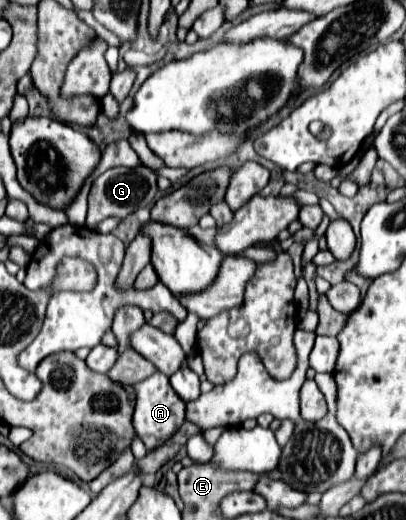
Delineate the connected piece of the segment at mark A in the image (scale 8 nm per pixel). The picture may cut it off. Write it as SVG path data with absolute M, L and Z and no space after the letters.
M155 371L151 377L135 383L133 389L135 389L135 413L133 413L135 431L139 433L147 449L163 445L185 419L185 401L179 399L179 395L175 395L169 377L165 377L161 371Z

